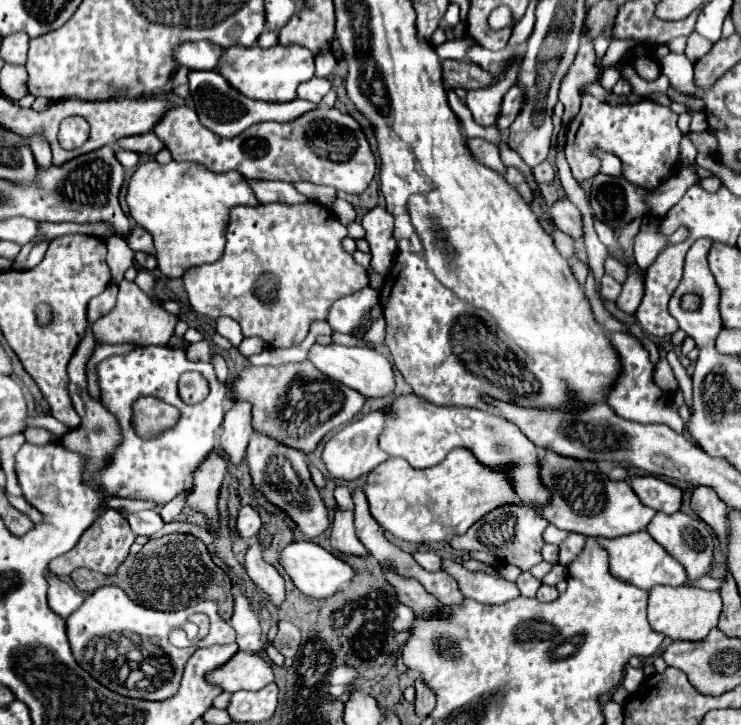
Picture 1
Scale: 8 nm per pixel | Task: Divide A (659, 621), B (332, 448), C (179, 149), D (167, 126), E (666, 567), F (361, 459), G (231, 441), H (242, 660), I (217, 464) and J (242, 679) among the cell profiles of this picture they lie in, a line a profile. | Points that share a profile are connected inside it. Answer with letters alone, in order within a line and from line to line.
A
B F
C D
E
G
H J
I

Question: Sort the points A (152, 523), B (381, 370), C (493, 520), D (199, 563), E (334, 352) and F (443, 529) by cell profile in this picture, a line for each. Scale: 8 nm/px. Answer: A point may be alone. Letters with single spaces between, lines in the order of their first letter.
A
B E
C
D
F

